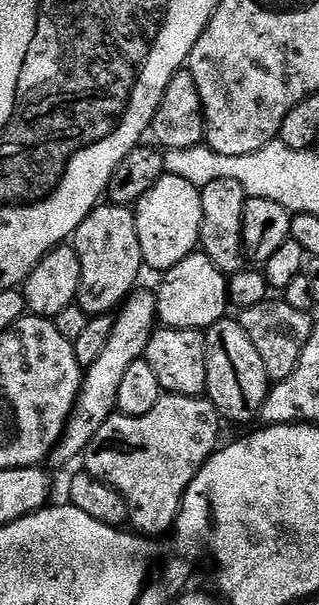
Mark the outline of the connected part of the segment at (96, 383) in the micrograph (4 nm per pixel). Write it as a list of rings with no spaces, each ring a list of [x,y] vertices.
[[[135,289],[134,293],[122,303],[114,318],[112,336],[108,336],[108,344],[96,364],[85,367],[82,387],[78,398],[74,402],[74,410],[66,422],[66,430],[57,446],[54,448],[52,462],[62,466],[73,458],[81,459],[85,455],[88,444],[96,432],[118,409],[118,397],[120,396],[120,383],[124,372],[128,372],[129,366],[136,364],[136,360],[144,357],[148,348],[148,340],[154,335],[159,325],[157,300],[158,295],[153,289]]]

